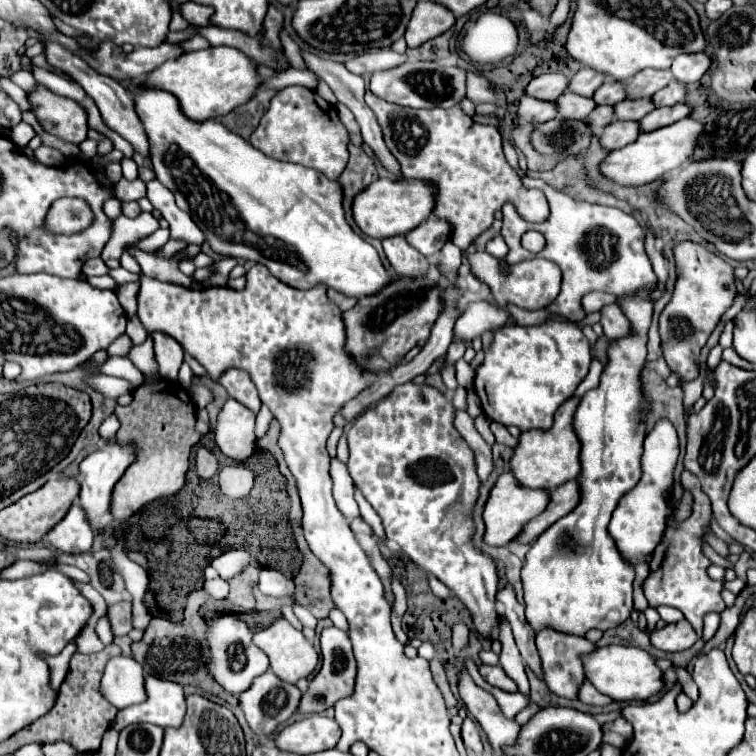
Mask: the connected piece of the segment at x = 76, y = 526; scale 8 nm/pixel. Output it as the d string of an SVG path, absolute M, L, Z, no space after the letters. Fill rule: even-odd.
M75 501L69 513L47 533L51 547L61 553L85 553L93 545L94 533L85 523L85 513L81 511L79 501Z

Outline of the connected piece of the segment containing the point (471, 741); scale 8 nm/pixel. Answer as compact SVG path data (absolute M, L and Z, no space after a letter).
M467 717L467 719L463 721L461 735L463 735L463 743L465 743L467 749L471 749L471 751L475 751L475 753L479 753L479 751L483 749L483 745L481 745L481 737L479 737L479 731L477 731L477 725L475 725L473 719Z

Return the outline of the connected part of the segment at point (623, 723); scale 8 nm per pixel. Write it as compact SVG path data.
M617 719L613 723L603 725L603 741L611 743L613 747L625 747L633 737L633 727L627 723L627 719Z

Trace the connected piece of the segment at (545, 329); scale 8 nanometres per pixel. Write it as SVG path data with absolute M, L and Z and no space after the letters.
M549 319L547 323L537 325L537 327L521 327L521 325L503 327L495 331L493 341L483 347L483 361L475 371L473 389L479 397L483 413L491 421L497 421L505 427L515 425L521 431L531 431L531 429L545 431L545 429L551 429L557 407L575 393L577 385L589 373L591 357L593 357L591 345L587 337L581 333L577 323Z

